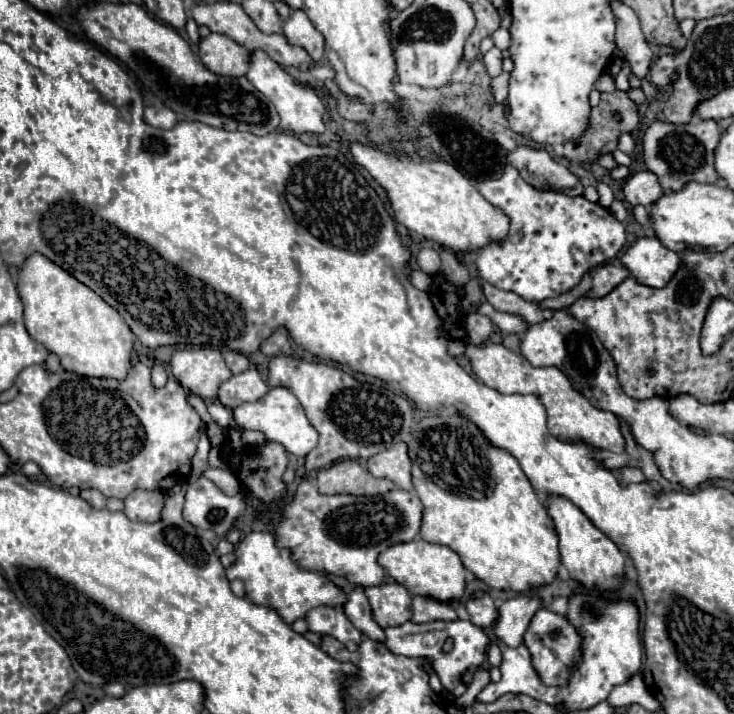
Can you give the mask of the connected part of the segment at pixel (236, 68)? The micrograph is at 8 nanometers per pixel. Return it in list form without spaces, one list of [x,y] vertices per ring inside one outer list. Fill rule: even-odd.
[[[209,34],[199,44],[199,58],[219,76],[245,76],[251,52],[225,34]]]

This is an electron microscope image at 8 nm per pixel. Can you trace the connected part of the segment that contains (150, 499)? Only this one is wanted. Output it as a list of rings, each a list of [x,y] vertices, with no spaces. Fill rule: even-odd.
[[[133,490],[125,498],[125,514],[131,520],[141,522],[157,522],[159,512],[163,508],[163,494],[159,490]]]

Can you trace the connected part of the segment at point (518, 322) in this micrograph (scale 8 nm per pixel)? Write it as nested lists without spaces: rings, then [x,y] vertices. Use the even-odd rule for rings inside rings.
[[[481,302],[479,308],[477,308],[477,312],[483,314],[483,316],[487,316],[505,334],[523,334],[523,330],[527,330],[527,322],[523,322],[523,318],[515,318],[513,314],[497,312],[491,304]]]

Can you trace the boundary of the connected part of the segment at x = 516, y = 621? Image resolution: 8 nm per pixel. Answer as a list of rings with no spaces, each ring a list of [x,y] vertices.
[[[517,596],[513,600],[503,602],[499,608],[499,618],[493,628],[495,636],[511,648],[523,644],[523,634],[539,606],[539,600],[531,596]]]

